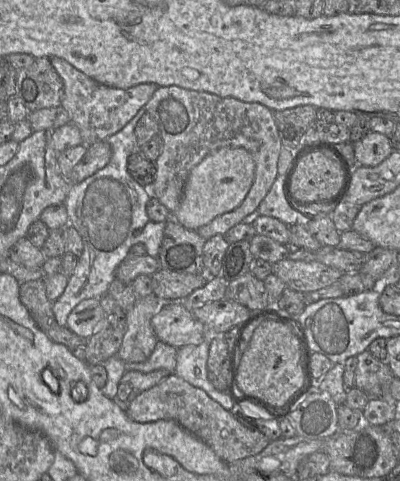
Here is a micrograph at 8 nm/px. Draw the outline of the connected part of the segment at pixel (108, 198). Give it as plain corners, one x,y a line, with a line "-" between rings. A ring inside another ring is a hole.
142,107
124,128
106,139
112,156
105,167
82,182
70,185
64,205
69,225
81,236
84,249
63,294
52,303
54,317
60,326
66,326
68,315
81,301
100,299
107,294
117,267
132,246
143,244
148,256
156,258
159,255
166,222
149,219
146,204
152,197
150,189
136,182
127,170
128,157
138,151
134,129
145,113

